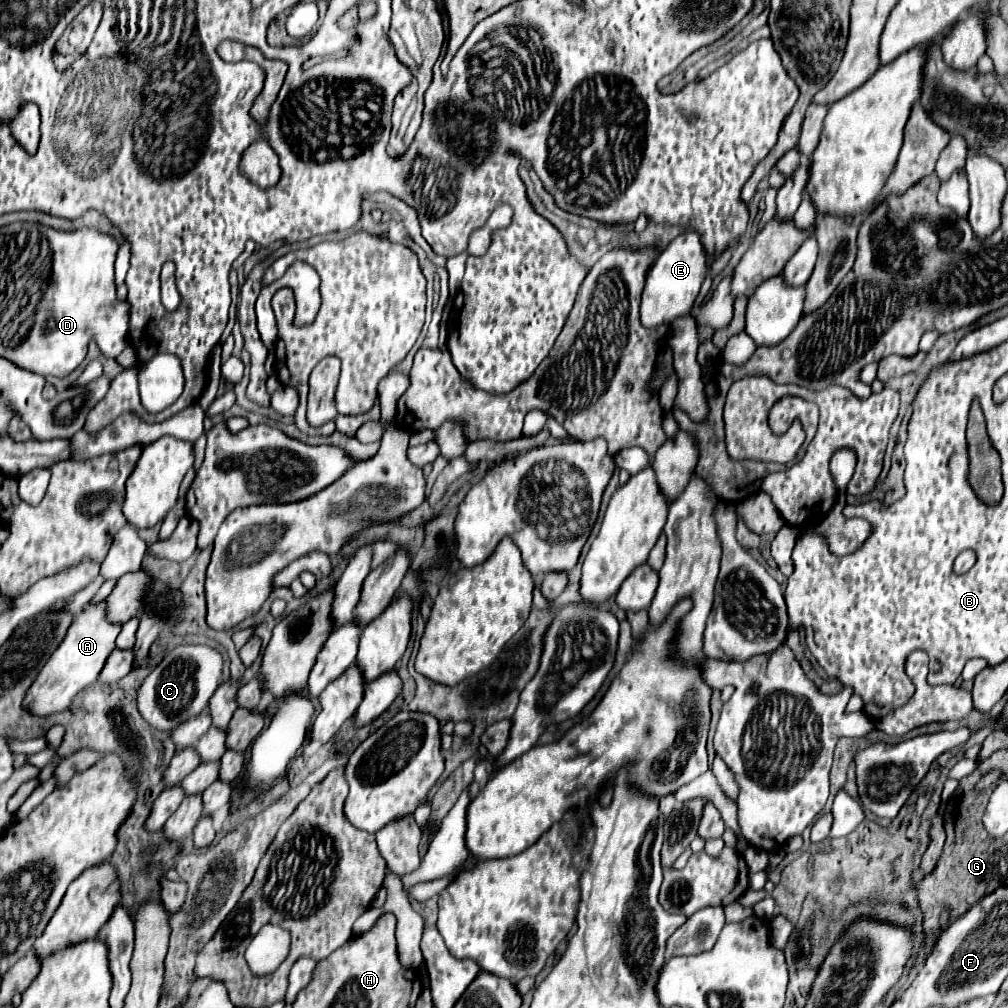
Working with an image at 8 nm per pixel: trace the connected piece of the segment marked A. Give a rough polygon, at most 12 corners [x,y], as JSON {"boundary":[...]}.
{"boundary":[[105,601],[73,617],[23,707],[69,709],[97,681],[121,625]]}

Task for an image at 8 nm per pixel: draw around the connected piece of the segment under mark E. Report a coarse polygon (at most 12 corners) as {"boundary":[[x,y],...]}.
{"boundary":[[697,231],[675,237],[647,273],[643,327],[689,315],[707,273]]}

